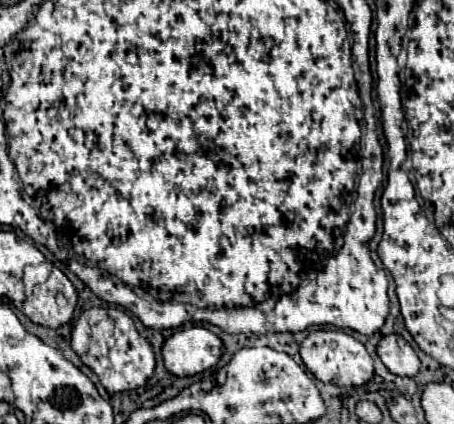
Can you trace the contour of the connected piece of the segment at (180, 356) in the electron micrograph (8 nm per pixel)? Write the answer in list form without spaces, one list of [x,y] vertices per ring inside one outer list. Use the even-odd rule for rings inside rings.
[[[191,327],[175,331],[161,347],[163,365],[177,377],[201,373],[223,355],[223,341],[205,327]]]

